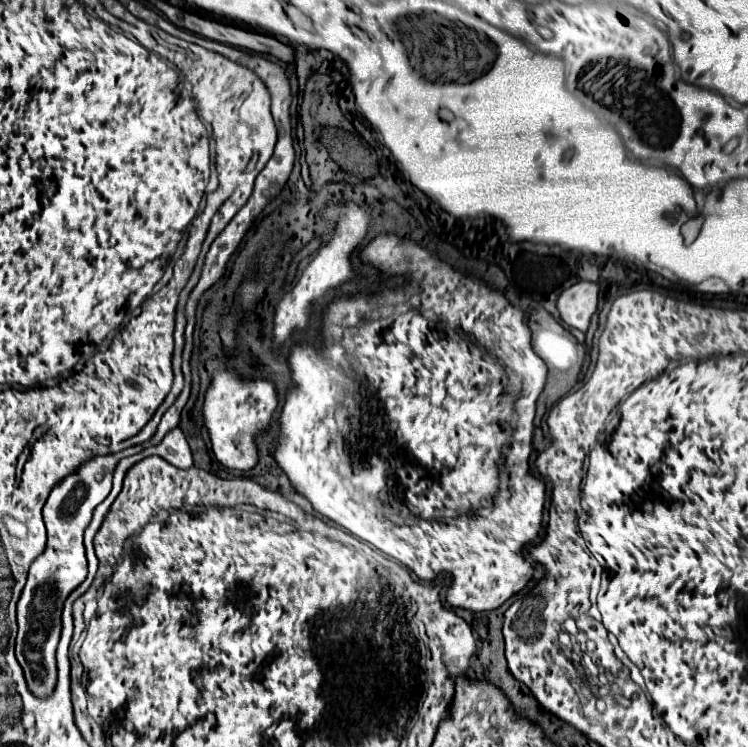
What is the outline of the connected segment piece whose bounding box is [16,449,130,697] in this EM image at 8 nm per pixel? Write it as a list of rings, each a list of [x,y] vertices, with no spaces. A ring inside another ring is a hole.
[[[128,451],[92,459],[76,475],[62,479],[50,493],[44,505],[44,523],[48,529],[46,551],[32,563],[26,587],[18,601],[18,637],[16,637],[16,659],[24,669],[28,689],[34,697],[48,697],[56,687],[56,647],[62,631],[62,605],[66,597],[86,579],[88,563],[84,553],[82,535],[92,519],[92,511],[100,505],[110,489],[112,475],[120,459],[128,457]]]

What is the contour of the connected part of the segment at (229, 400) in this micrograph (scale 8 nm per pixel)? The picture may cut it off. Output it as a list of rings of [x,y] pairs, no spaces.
[[[220,369],[214,373],[212,385],[204,401],[204,423],[210,431],[212,451],[224,467],[230,470],[248,471],[258,463],[254,437],[258,431],[262,431],[268,425],[276,405],[278,405],[278,399],[276,399],[274,383],[266,379],[248,383],[238,379],[228,369]]]

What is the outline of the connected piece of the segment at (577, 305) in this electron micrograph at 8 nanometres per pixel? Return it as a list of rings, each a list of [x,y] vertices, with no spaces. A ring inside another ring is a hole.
[[[578,281],[576,285],[568,287],[558,299],[558,311],[564,323],[584,333],[596,309],[598,309],[598,283]]]

